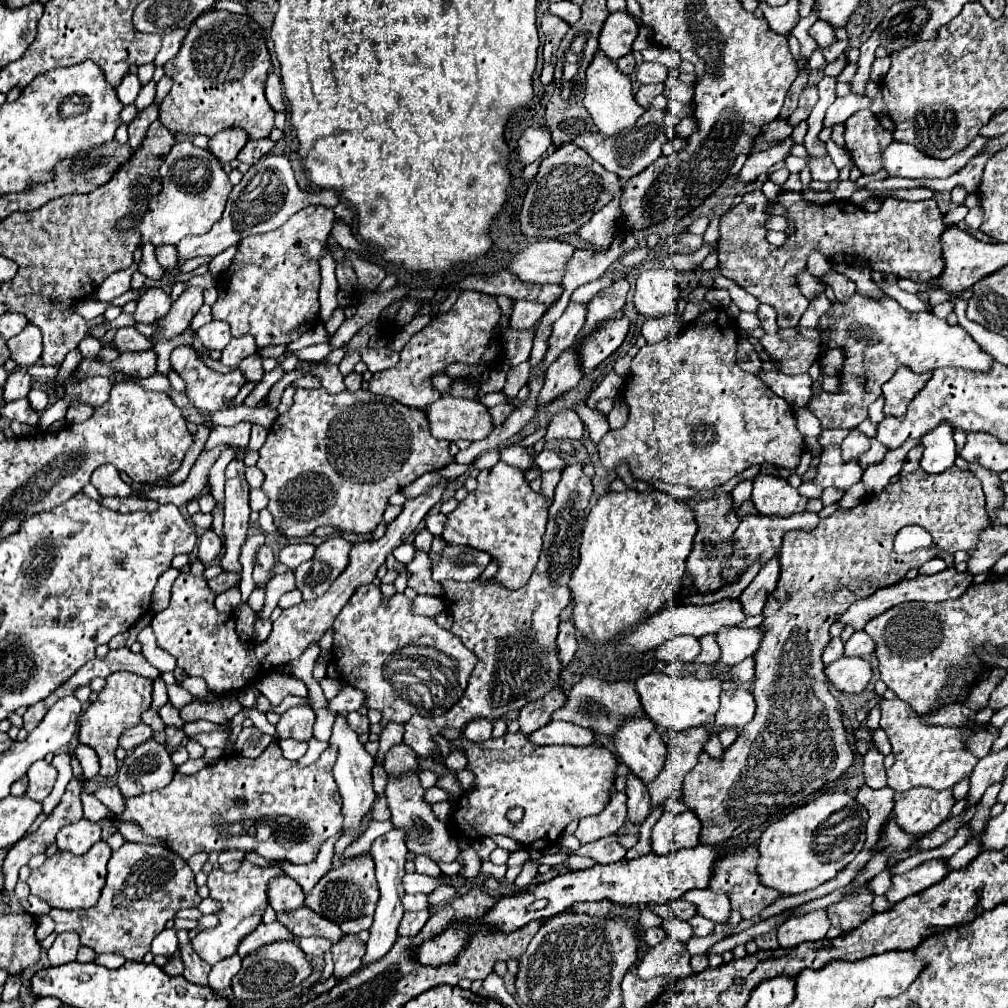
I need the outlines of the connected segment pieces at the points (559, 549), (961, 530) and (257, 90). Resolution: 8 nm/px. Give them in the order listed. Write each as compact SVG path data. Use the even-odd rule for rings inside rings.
M568 465L554 489L554 503L546 523L540 561L530 581L522 589L506 591L496 587L494 581L480 585L478 579L468 583L442 583L444 605L454 619L450 631L460 637L464 647L474 651L478 665L474 667L460 701L444 715L432 717L430 721L424 721L422 715L414 715L404 725L404 743L410 745L418 755L432 757L432 751L438 749L432 741L432 735L438 735L444 727L462 729L468 721L478 717L504 717L508 711L522 709L526 703L542 699L556 687L560 681L560 661L556 647L560 611L570 601L568 581L574 573L574 567L578 565L580 533L590 497L592 483L586 475L582 475L582 465Z
M918 445L908 453L898 483L886 485L876 495L866 495L862 503L852 509L838 509L828 519L822 519L822 523L810 531L810 535L804 531L786 533L778 553L780 577L762 611L764 621L760 629L764 637L758 651L754 653L756 679L752 695L756 699L756 715L718 759L712 759L706 751L702 751L698 755L698 763L684 779L682 803L694 811L702 823L700 843L720 845L732 837L738 837L750 827L760 827L772 819L778 821L800 799L836 781L854 763L854 751L848 745L848 735L842 727L838 699L830 695L824 663L820 659L824 647L830 641L830 625L852 603L870 597L882 587L900 583L906 571L920 569L926 561L934 559L936 551L970 551L970 547L978 543L980 531L990 525L988 513L984 509L982 483L976 479L976 475L958 467L950 467L940 475L930 475L920 467L922 451L924 447ZM906 525L924 527L932 535L934 547L918 549L916 553L908 555L894 553L894 537Z
M206 11L190 25L176 57L164 63L164 73L170 73L172 89L160 105L160 121L170 129L170 133L184 131L212 137L222 129L238 127L244 129L250 139L268 137L274 129L274 109L264 97L270 67L272 61L266 47L264 31L250 15L238 15L230 11Z

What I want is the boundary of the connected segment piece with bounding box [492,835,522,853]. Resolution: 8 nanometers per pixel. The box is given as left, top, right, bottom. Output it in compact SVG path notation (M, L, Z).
M496 835L496 837L492 837L492 839L496 841L496 845L498 845L500 849L506 849L506 851L510 851L510 853L522 849L520 843L516 843L516 841L514 841L512 837L508 837L508 835Z

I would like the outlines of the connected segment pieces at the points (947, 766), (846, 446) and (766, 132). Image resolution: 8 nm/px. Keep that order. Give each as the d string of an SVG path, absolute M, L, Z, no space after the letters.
M882 699L878 703L880 709L880 727L886 731L892 743L894 765L886 769L888 785L894 791L908 791L912 787L930 787L930 789L952 789L958 781L970 777L978 757L966 749L966 739L960 727L948 725L926 725L922 721L928 713L914 711L906 701Z
M850 429L848 437L840 443L840 447L842 447L842 459L858 459L862 453L870 449L870 439L858 429Z
M778 117L776 121L768 123L761 133L756 137L756 143L766 143L766 141L778 141L782 137L790 137L792 135L792 125L788 123L788 119L784 117Z

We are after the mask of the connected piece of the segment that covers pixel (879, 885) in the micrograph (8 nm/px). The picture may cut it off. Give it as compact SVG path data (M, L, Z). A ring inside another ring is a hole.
M890 873L876 875L872 881L868 881L868 887L870 887L870 893L884 895L884 891L888 891L888 887L890 887Z

